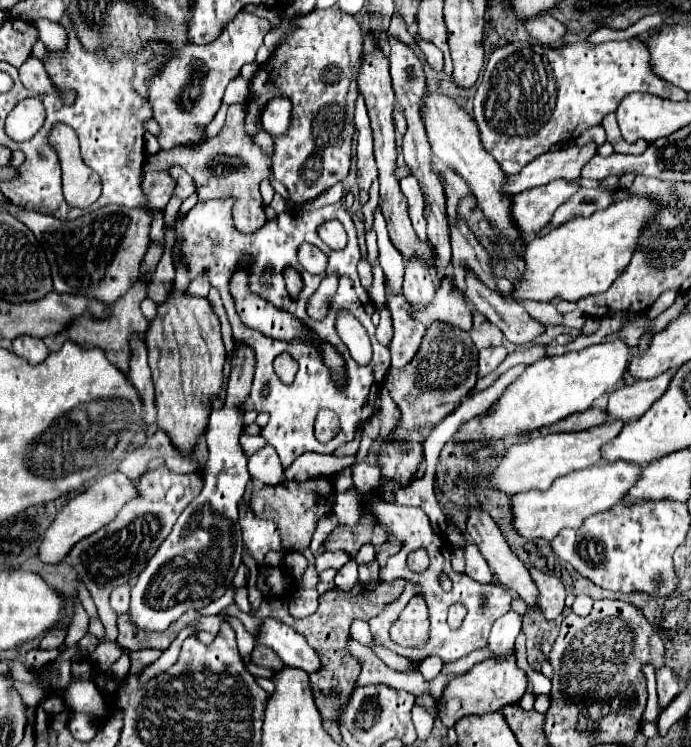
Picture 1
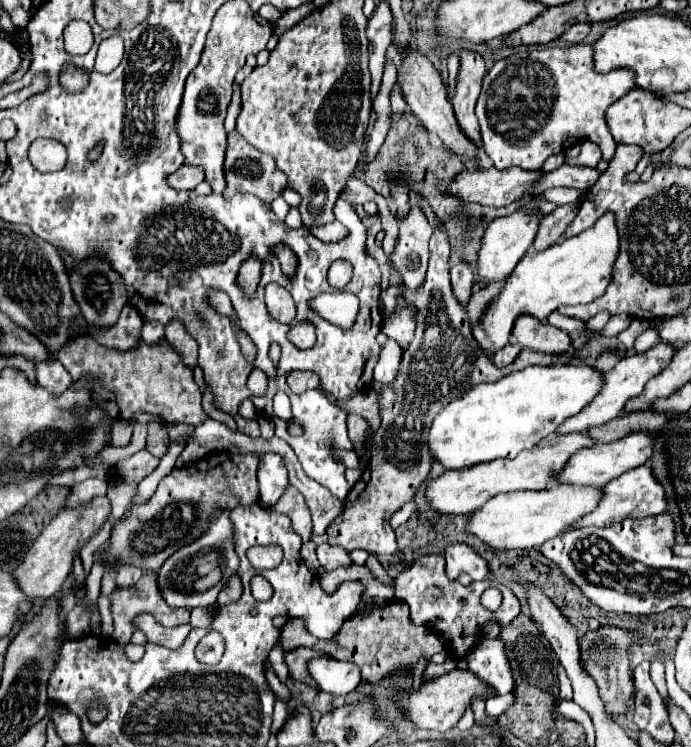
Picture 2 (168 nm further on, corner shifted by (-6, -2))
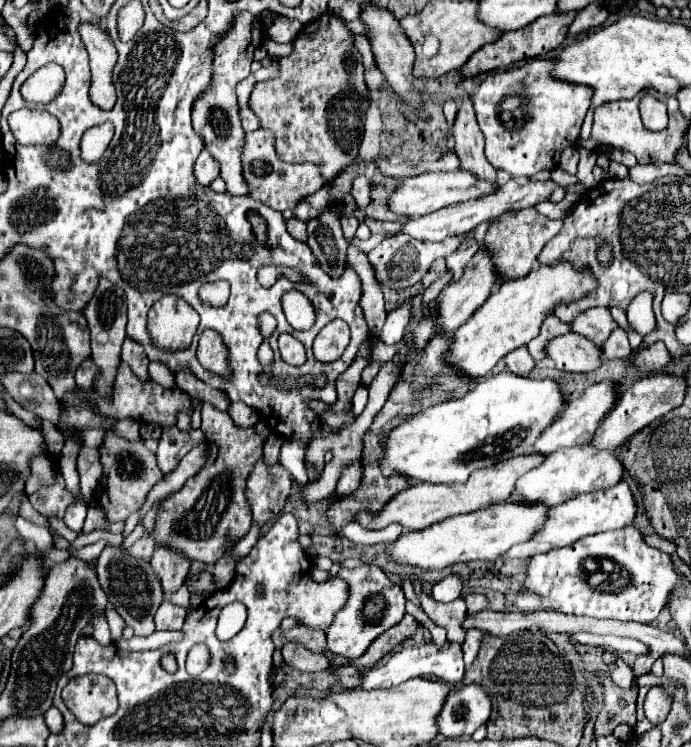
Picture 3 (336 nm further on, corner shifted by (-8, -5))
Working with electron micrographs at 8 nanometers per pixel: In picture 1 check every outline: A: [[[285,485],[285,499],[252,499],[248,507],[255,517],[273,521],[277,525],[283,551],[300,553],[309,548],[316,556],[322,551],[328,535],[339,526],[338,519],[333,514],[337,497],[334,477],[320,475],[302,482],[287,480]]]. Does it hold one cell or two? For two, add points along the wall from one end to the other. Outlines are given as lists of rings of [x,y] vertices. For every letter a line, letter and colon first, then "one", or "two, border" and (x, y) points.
A: two, border (332, 514), (323, 516), (316, 523), (309, 547)

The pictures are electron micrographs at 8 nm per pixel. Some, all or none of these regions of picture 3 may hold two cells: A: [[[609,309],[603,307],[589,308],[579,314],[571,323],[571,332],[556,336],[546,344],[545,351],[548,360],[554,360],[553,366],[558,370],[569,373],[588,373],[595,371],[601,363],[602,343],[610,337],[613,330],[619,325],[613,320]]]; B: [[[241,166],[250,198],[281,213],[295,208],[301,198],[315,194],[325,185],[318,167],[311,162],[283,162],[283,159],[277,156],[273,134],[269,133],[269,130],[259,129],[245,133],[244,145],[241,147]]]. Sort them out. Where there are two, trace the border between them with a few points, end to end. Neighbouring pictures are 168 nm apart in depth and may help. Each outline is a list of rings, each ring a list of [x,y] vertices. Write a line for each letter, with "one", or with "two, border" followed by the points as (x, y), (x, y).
A: two, border (571, 332), (583, 335), (599, 347)
B: one

